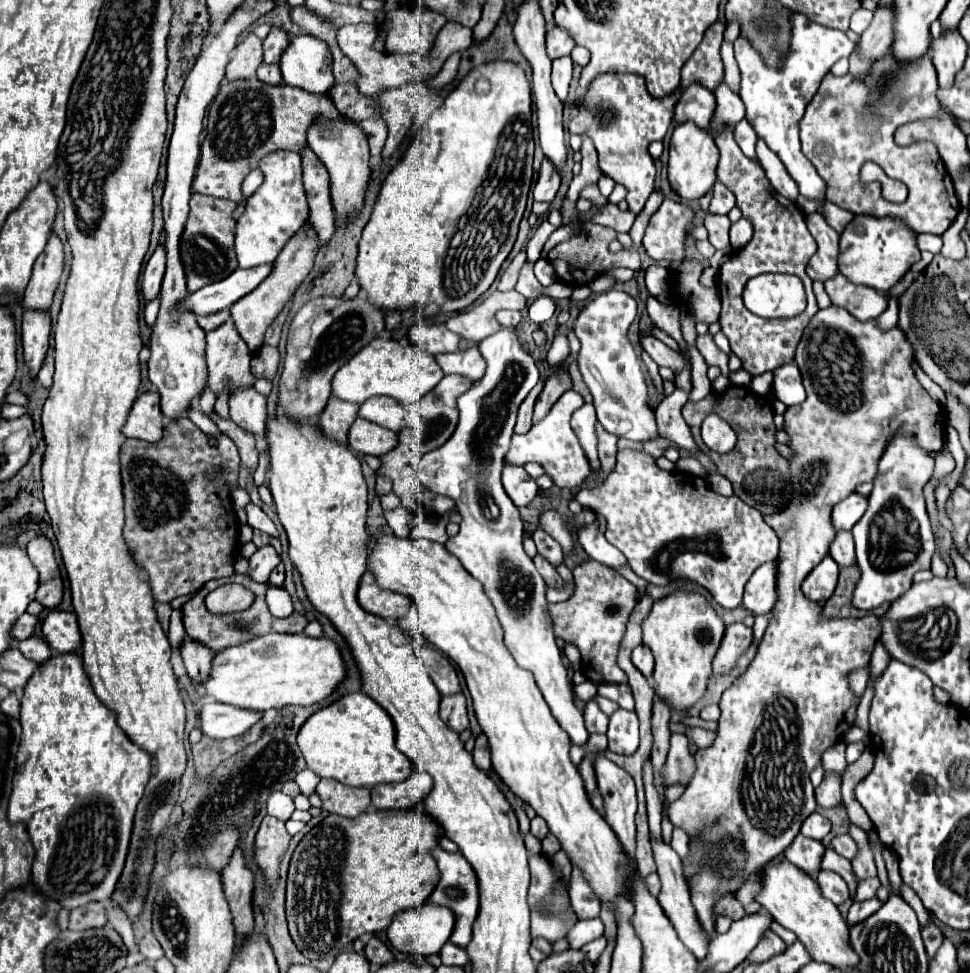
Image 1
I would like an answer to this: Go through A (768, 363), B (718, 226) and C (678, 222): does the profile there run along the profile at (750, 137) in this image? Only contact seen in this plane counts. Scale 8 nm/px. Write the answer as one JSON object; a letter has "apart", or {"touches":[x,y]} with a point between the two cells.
{"A":{"touches":[740,147]},"B":"apart","C":"apart"}

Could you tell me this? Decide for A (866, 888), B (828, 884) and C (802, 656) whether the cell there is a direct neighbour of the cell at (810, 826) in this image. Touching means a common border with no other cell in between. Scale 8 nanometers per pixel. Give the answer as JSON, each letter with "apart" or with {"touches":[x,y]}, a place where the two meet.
{"A":"apart","B":"apart","C":{"touches":[804,820]}}

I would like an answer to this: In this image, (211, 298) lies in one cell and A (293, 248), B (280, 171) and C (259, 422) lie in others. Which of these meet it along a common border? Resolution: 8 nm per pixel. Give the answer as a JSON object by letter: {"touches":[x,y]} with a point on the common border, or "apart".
{"A":{"touches":[254,288]},"B":{"touches":[254,266]},"C":"apart"}

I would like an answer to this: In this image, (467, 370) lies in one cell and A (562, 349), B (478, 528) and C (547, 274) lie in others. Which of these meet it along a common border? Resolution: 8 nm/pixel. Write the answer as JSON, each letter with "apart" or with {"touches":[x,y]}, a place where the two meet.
{"A":"apart","B":{"touches":[484,361]},"C":"apart"}

